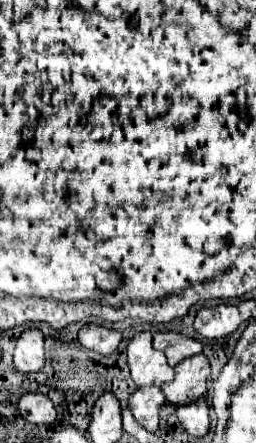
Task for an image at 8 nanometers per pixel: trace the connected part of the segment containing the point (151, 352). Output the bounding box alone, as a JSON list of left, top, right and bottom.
[127,332,173,386]

